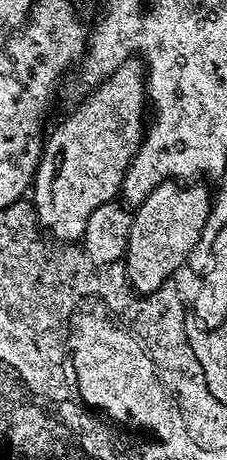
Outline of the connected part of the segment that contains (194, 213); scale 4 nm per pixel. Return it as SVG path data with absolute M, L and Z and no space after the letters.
M173 180L161 182L151 196L132 211L123 265L138 295L151 294L168 283L172 274L186 265L186 258L199 243L211 207L211 190L197 185L201 184L178 184Z

